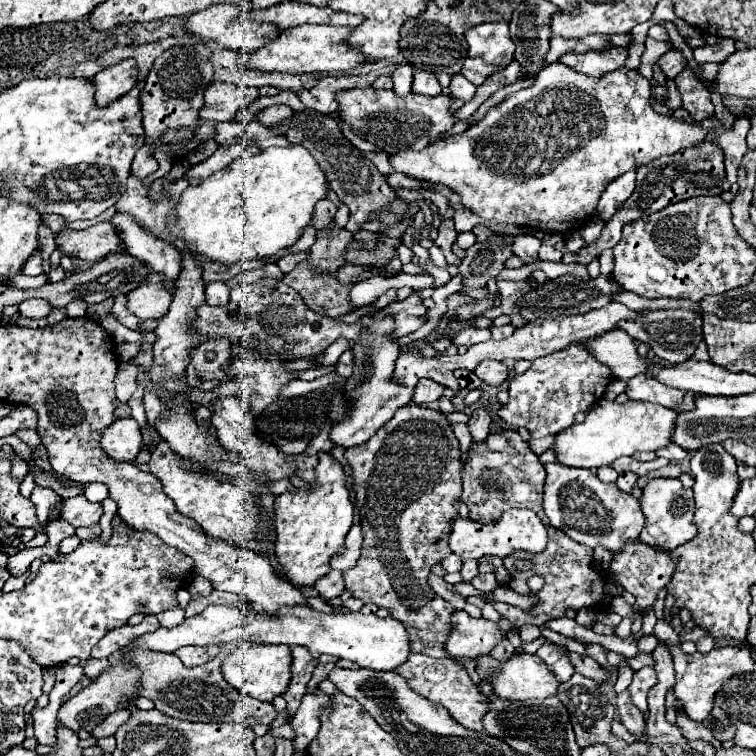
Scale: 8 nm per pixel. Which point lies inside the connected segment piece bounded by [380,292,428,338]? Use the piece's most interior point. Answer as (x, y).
(410, 314)

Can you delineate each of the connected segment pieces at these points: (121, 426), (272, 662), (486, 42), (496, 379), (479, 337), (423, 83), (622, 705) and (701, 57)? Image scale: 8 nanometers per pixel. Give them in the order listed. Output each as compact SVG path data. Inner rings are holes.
M134 418L116 420L102 432L100 446L110 458L118 462L134 462L142 450L142 434L138 422Z
M252 644L252 646L240 646L236 648L222 664L222 672L224 678L240 688L244 694L262 700L262 702L272 702L276 696L282 696L290 684L292 672L290 672L290 664L292 664L292 654L290 654L290 646L286 644Z
M508 22L478 24L464 36L470 46L468 56L480 56L484 62L496 66L508 66L512 62L514 42L508 34Z
M484 360L478 364L476 368L476 376L488 384L488 386L500 386L502 382L508 380L510 376L510 370L504 362L498 362L498 360Z
M468 328L462 330L456 338L454 338L454 346L474 346L478 342L486 342L490 338L490 330L482 330L482 328Z
M420 70L420 72L414 74L414 86L412 86L412 90L416 94L430 96L430 98L442 94L442 86L438 84L438 78L432 72L424 72L424 70Z
M624 690L616 696L616 706L618 706L618 712L620 712L620 722L628 728L628 732L638 738L638 740L644 740L644 714L640 710L636 710L636 706L632 704L630 700L630 692Z
M720 38L720 44L718 46L706 46L706 48L696 48L694 50L694 58L698 64L704 64L704 62L724 62L730 54L736 52L736 46L734 46L734 40L730 38Z

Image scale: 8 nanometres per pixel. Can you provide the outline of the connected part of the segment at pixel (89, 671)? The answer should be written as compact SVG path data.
M88 658L84 664L82 664L82 668L84 668L84 676L90 680L90 682L94 682L104 670L108 670L108 666L110 666L110 662L104 658L104 660L96 660L96 658Z

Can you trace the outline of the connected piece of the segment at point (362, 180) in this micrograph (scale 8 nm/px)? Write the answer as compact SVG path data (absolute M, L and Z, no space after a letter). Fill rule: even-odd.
M304 110L292 116L292 124L294 126L286 132L286 138L290 140L290 144L300 144L312 152L312 156L328 178L330 190L334 190L338 198L350 208L350 220L346 228L352 234L362 222L368 222L368 214L372 212L372 208L384 208L384 204L389 204L396 198L386 178L376 170L376 166L368 158L360 154L358 148L352 146L352 142L342 134L334 118L324 116L316 110Z

